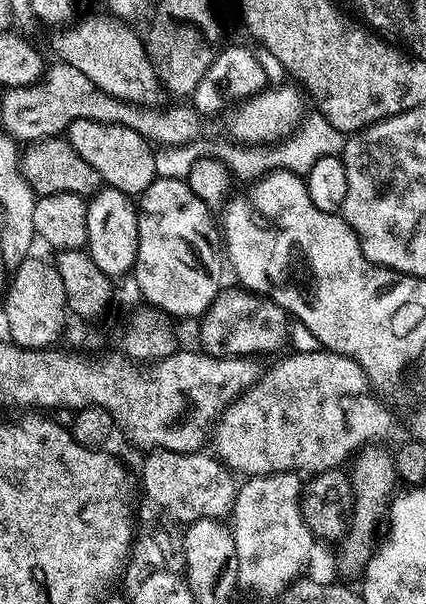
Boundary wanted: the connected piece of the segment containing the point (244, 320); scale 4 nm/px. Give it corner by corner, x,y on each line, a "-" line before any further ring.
241,286
223,287
218,297
212,302
212,306
202,315
198,328
198,336
202,339
201,351
210,356
245,356
247,358
262,358
265,352
274,352
286,344
286,335
290,328
286,325
288,314
274,300
267,296
261,296
256,292
250,292

